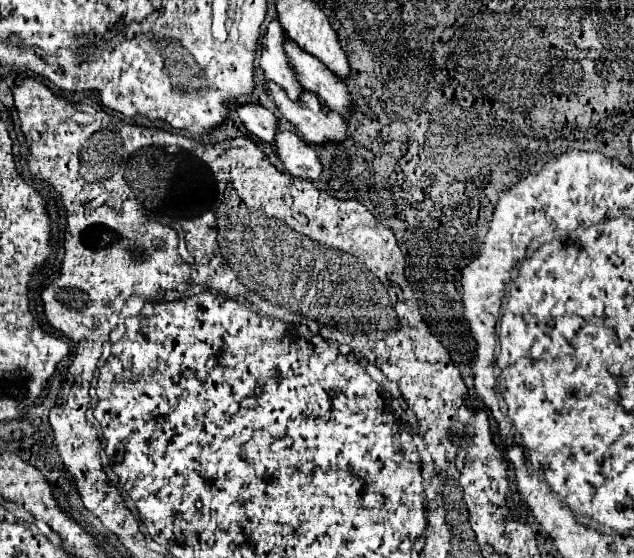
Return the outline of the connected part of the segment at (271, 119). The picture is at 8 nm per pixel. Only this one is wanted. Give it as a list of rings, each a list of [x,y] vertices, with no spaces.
[[[244,104],[236,108],[238,118],[242,120],[242,124],[262,142],[266,144],[274,144],[276,138],[276,130],[278,130],[278,118],[266,110],[266,108],[258,108],[252,104]]]

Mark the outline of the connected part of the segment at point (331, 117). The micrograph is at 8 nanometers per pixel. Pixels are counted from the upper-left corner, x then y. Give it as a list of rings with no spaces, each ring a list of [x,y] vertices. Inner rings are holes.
[[[268,82],[268,92],[282,116],[290,120],[310,144],[342,144],[348,140],[348,122],[336,112],[324,112],[318,96],[312,92],[304,92],[300,102],[290,100],[288,94],[274,82]]]

